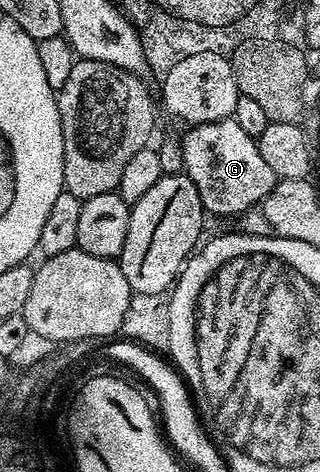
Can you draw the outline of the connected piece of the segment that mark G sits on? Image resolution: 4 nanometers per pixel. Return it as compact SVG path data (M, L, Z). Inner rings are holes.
M229 118L213 124L198 124L185 132L188 133L184 140L179 141L184 160L182 172L198 188L205 213L239 217L257 207L276 185L278 178L262 159L256 137L246 134L236 120Z

